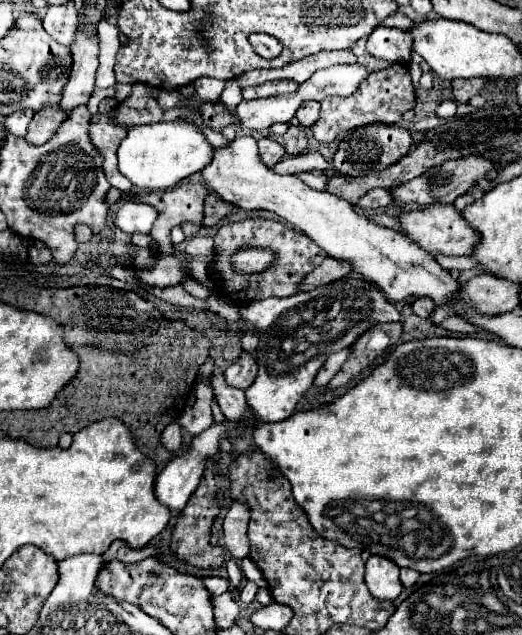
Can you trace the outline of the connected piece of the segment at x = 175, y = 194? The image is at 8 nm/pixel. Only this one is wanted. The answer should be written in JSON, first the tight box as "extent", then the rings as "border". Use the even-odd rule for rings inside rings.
{"extent":[131,182,209,254],"border":[[[179,182],[177,186],[173,186],[169,190],[135,194],[135,196],[131,196],[131,200],[147,202],[159,210],[159,218],[150,235],[157,241],[158,249],[161,252],[170,254],[174,252],[170,240],[171,228],[179,226],[181,222],[191,222],[191,224],[201,226],[207,194],[209,194],[209,190],[205,184]]]}

